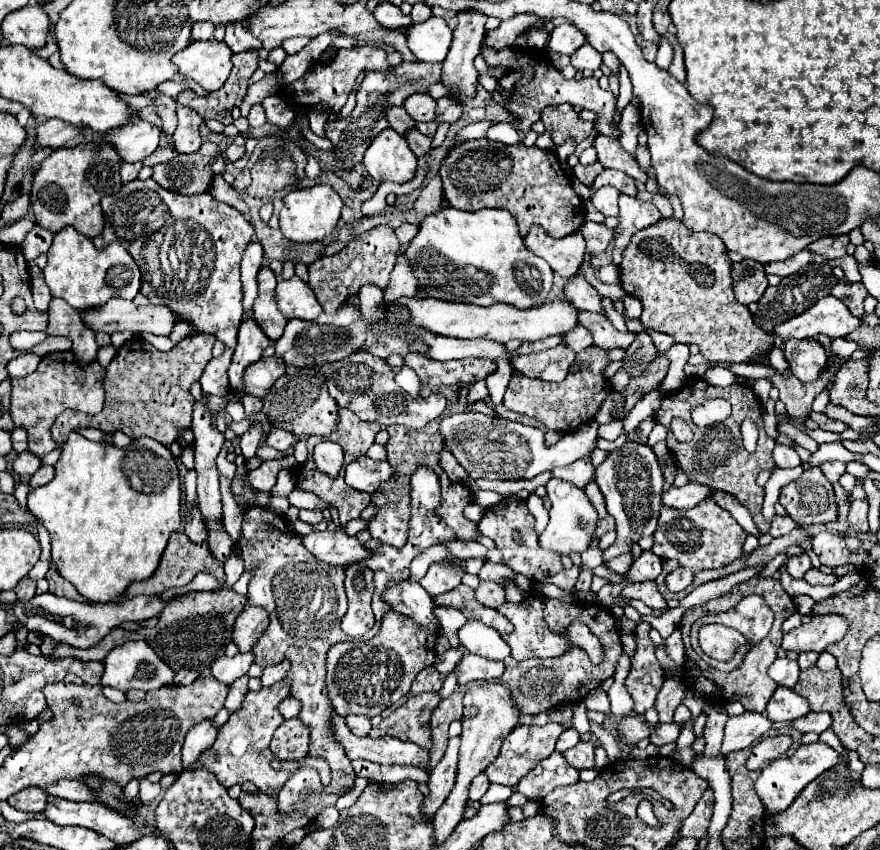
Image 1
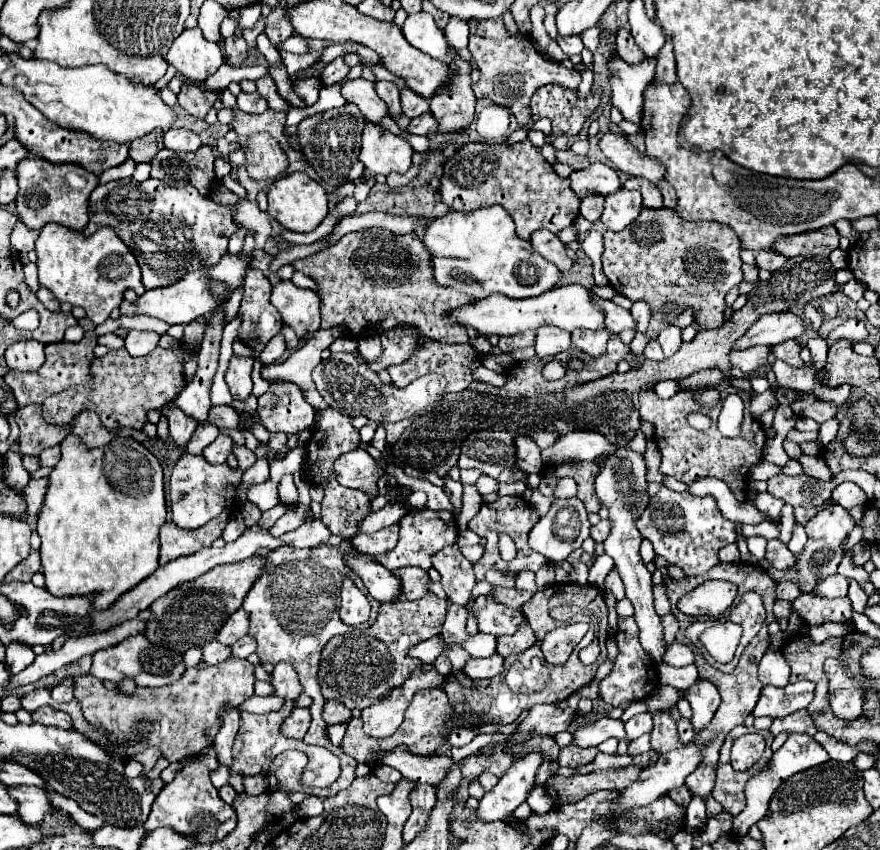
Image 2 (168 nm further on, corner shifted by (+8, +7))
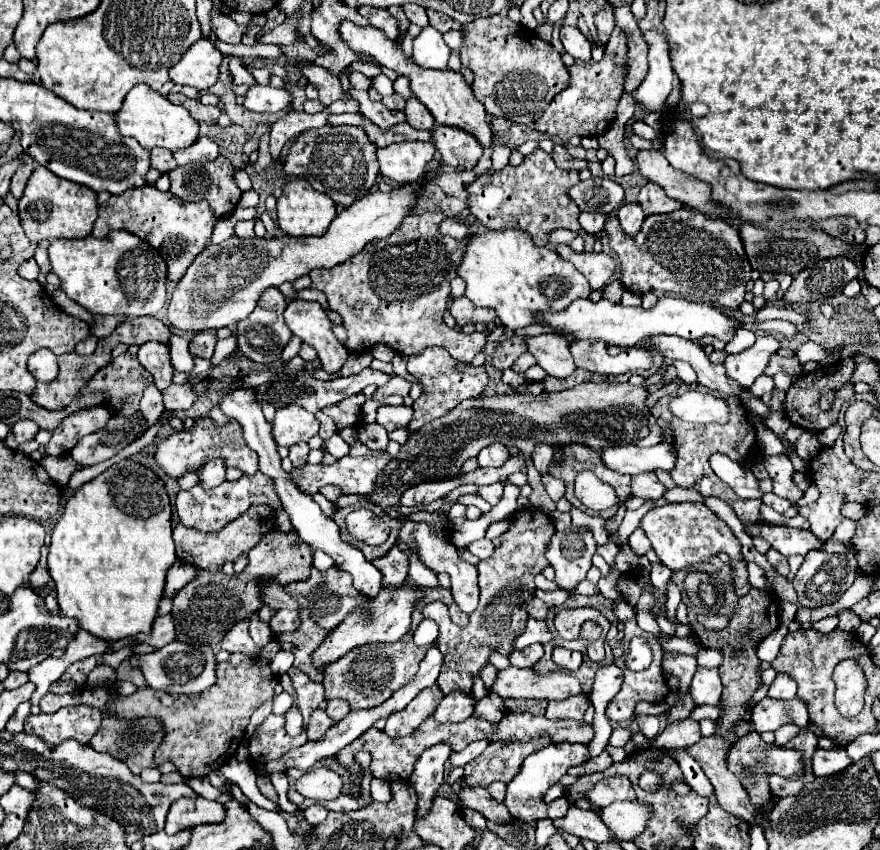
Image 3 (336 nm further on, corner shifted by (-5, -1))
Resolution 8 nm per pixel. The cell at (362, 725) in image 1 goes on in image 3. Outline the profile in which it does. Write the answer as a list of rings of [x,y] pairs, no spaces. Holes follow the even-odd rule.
[[[336,698],[336,700],[328,700],[326,712],[328,712],[328,716],[330,716],[334,722],[338,722],[338,720],[342,720],[342,718],[350,712],[350,706],[348,706],[346,700]]]

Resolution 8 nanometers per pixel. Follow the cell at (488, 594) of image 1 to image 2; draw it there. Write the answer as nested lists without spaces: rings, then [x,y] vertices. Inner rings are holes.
[[[495,586],[489,596],[491,596],[491,600],[495,600],[499,604],[505,604],[505,606],[511,606],[511,608],[521,608],[527,602],[527,598],[531,598],[533,594],[531,592],[525,592],[525,590]]]

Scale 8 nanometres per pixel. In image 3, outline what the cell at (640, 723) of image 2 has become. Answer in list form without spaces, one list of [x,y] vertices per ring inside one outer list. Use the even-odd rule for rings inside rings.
[[[640,714],[640,716],[634,716],[638,726],[640,726],[640,732],[646,736],[646,738],[656,738],[658,732],[660,732],[660,726],[658,726],[658,718],[656,716],[646,716],[646,714]]]

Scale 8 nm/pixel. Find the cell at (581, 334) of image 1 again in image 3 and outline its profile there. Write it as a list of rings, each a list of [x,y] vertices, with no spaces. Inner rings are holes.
[[[544,334],[544,336],[524,336],[528,352],[538,360],[548,376],[566,378],[574,372],[572,354],[568,350],[568,342],[562,336]]]

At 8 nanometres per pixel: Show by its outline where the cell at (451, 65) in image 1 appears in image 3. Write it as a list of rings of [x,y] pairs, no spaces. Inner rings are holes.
[[[436,126],[432,136],[436,140],[436,150],[440,152],[442,162],[454,168],[472,170],[484,152],[472,134],[458,128]]]

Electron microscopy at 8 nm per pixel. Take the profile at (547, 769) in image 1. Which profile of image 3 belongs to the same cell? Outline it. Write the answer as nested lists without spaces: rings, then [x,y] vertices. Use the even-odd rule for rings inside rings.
[[[534,738],[532,742],[492,742],[478,758],[464,766],[464,782],[472,788],[488,786],[496,780],[508,784],[520,772],[524,758],[538,750],[538,740],[548,738]]]

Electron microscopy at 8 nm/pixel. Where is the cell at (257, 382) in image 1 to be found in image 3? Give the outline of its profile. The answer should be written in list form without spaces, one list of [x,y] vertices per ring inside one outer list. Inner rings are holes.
[[[290,338],[290,342],[286,344],[286,348],[282,350],[282,362],[288,362],[288,360],[292,360],[296,354],[298,354],[298,350],[300,350],[300,338]]]

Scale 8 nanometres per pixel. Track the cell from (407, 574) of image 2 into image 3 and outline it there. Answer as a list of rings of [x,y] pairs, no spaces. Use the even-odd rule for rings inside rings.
[[[408,586],[382,588],[380,594],[374,600],[370,600],[370,604],[364,610],[352,610],[352,614],[348,614],[348,618],[344,618],[344,622],[340,622],[340,626],[336,626],[336,630],[332,630],[328,638],[324,638],[324,642],[312,654],[312,666],[316,670],[324,670],[328,664],[340,660],[344,654],[348,654],[358,646],[378,644],[378,642],[396,642],[400,636],[408,632],[414,604],[422,596],[424,594],[420,590],[412,590]]]

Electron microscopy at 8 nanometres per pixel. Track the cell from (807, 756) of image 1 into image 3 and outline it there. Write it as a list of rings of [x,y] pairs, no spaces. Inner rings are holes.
[[[816,750],[812,758],[812,770],[816,776],[832,776],[848,768],[852,758],[844,750]]]

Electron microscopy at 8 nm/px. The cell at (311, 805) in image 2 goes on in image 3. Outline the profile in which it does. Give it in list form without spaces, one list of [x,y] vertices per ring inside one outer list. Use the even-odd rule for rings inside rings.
[[[314,804],[314,806],[310,806],[310,808],[304,810],[304,816],[306,816],[306,820],[308,820],[312,826],[318,826],[320,822],[326,820],[328,810],[326,810],[324,806],[320,806],[320,804]]]

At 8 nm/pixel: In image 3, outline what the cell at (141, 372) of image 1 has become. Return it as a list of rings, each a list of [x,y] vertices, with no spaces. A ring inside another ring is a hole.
[[[126,352],[114,358],[104,370],[98,370],[82,394],[102,390],[112,412],[118,416],[132,416],[138,410],[138,402],[148,384],[152,384],[152,376],[142,368],[138,358]]]

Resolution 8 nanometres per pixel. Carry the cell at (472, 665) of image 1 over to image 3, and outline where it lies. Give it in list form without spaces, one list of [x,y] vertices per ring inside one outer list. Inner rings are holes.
[[[506,668],[498,672],[492,692],[500,698],[536,698],[536,700],[564,700],[580,694],[580,682],[566,672],[536,674],[532,668]]]

